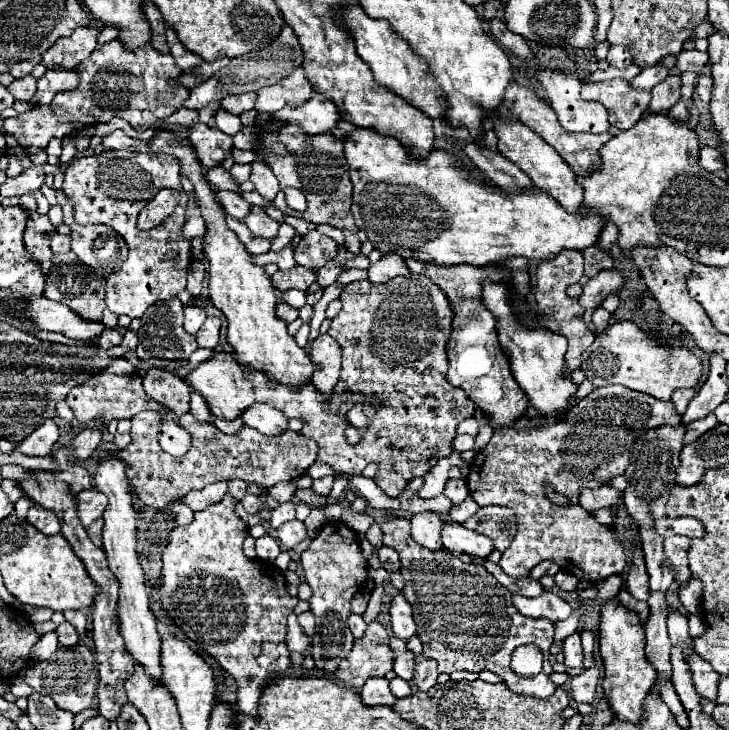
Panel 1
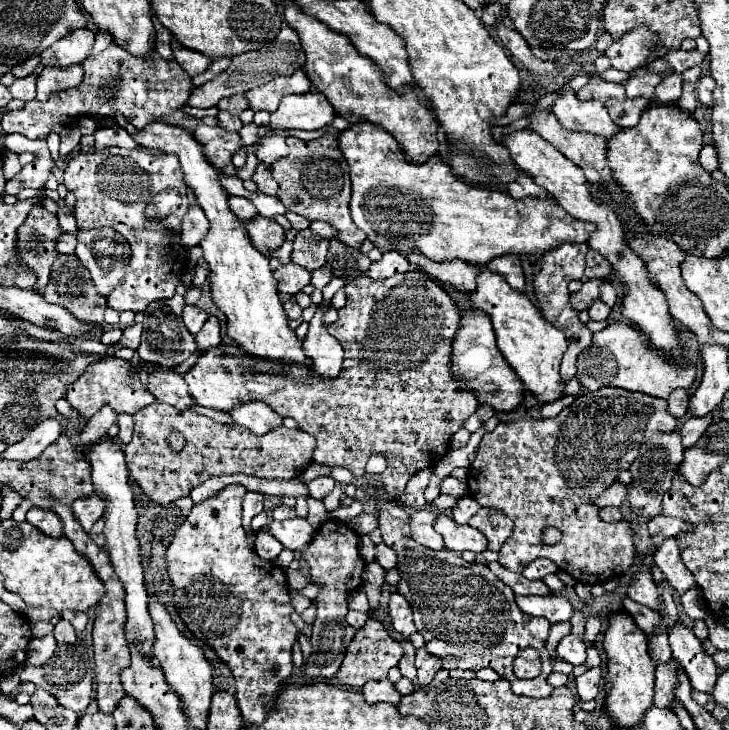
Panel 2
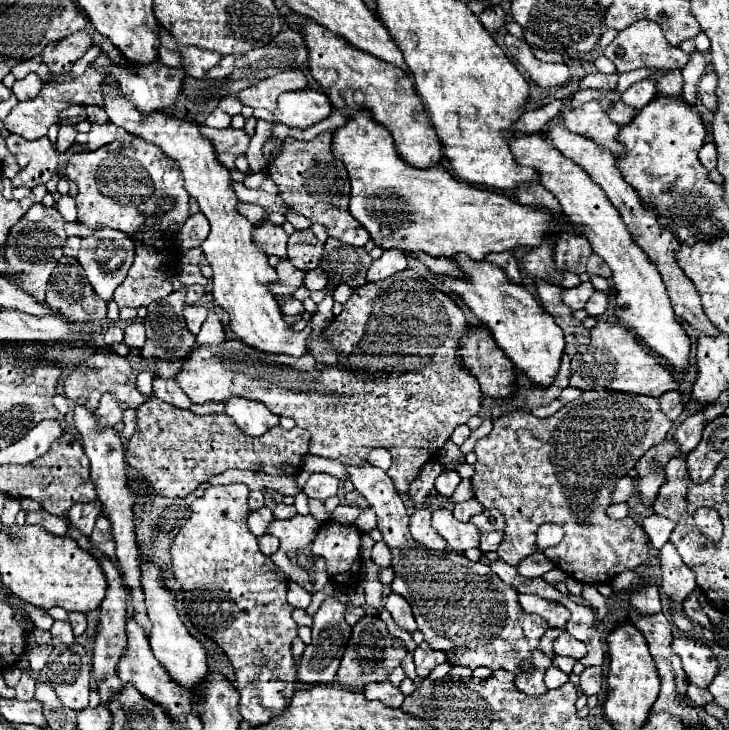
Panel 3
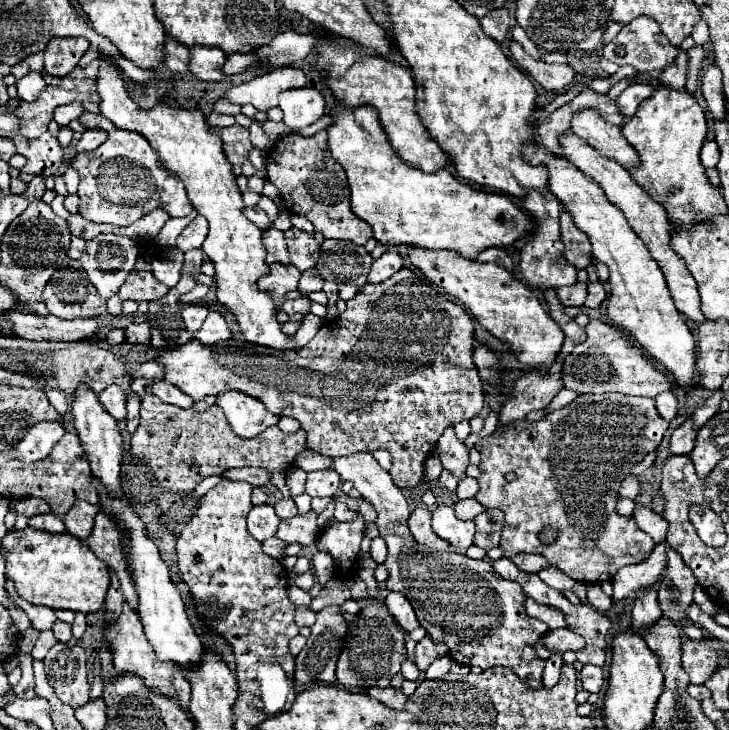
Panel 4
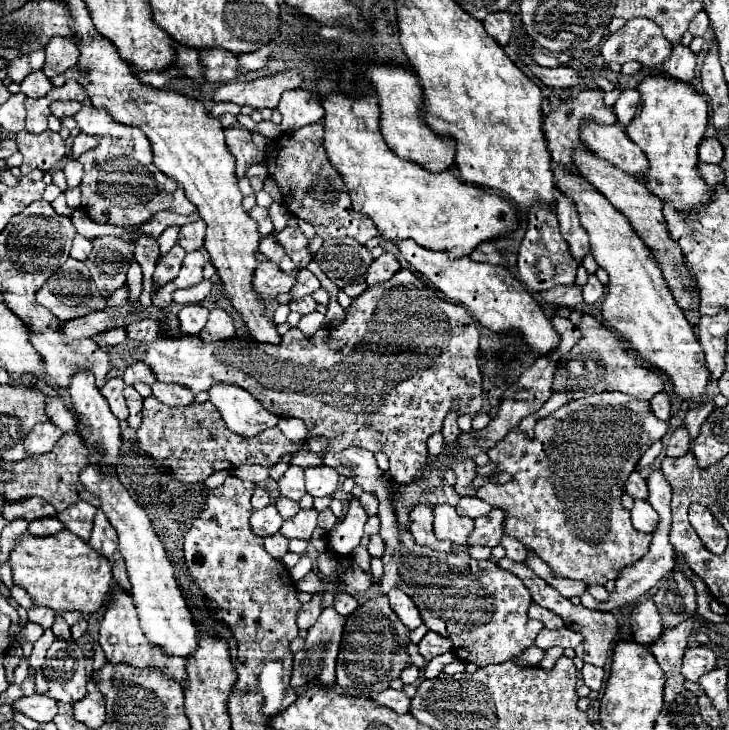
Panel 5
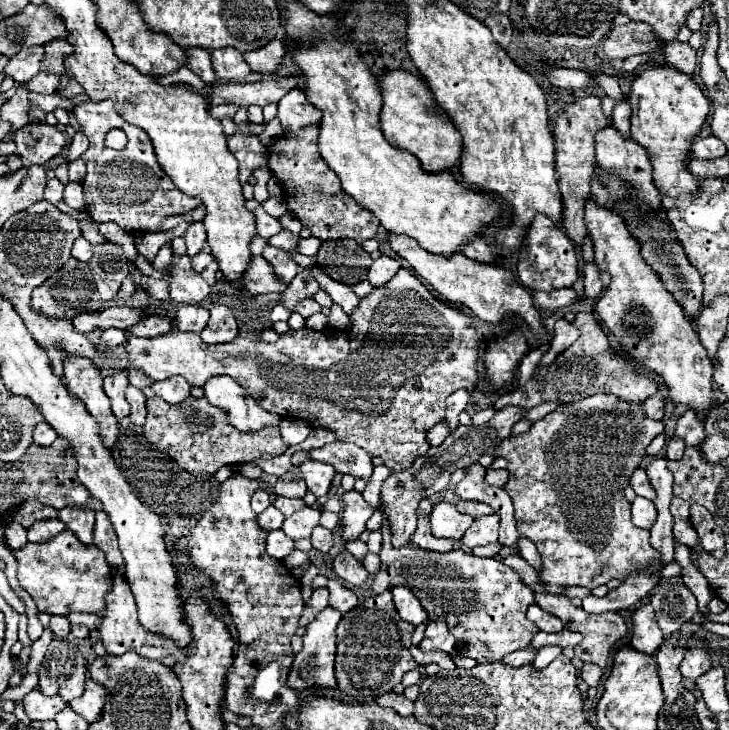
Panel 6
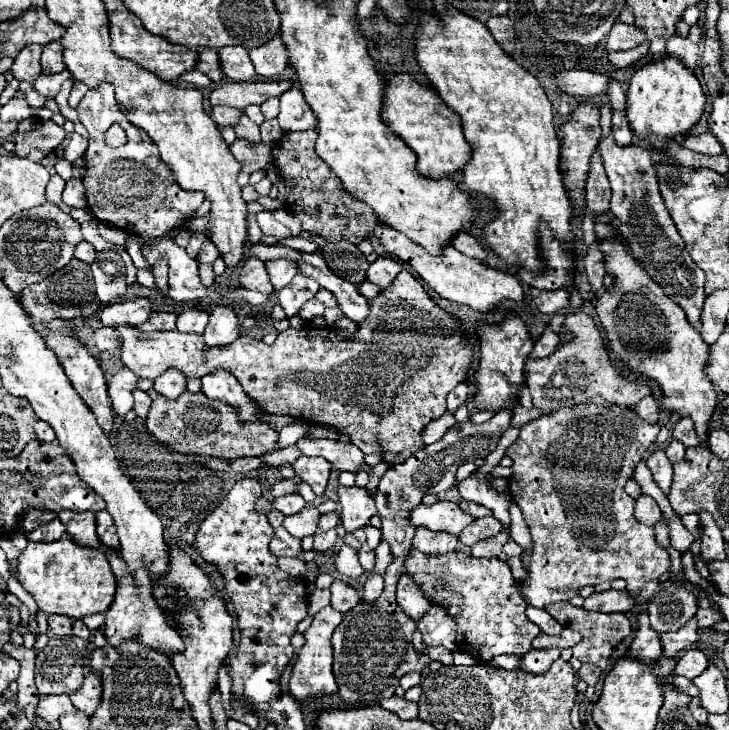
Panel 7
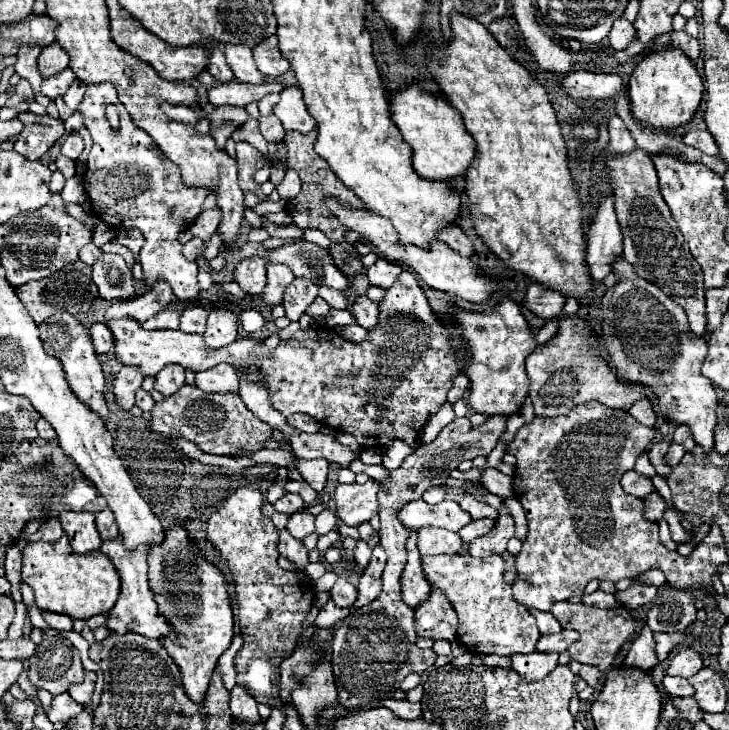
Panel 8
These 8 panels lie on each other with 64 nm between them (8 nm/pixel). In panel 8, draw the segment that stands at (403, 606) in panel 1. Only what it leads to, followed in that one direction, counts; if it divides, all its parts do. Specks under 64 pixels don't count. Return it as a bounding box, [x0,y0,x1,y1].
[400,532,430,610]

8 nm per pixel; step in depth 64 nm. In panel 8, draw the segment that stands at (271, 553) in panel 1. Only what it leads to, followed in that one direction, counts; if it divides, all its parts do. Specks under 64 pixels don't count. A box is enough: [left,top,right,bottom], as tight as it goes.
[278,528,308,568]

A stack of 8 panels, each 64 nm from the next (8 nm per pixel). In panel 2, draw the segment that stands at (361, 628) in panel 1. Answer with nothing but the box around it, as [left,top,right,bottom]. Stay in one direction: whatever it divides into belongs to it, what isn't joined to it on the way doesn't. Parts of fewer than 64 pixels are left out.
[346,610,368,630]

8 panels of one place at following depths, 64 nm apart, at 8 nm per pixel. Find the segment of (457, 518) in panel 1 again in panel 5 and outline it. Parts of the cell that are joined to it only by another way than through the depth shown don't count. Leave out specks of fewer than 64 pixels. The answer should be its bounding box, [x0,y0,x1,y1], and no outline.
[456,496,492,518]

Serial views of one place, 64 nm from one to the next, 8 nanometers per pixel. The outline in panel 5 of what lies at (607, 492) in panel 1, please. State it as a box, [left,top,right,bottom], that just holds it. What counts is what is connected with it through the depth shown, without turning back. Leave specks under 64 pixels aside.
[624,472,648,498]

